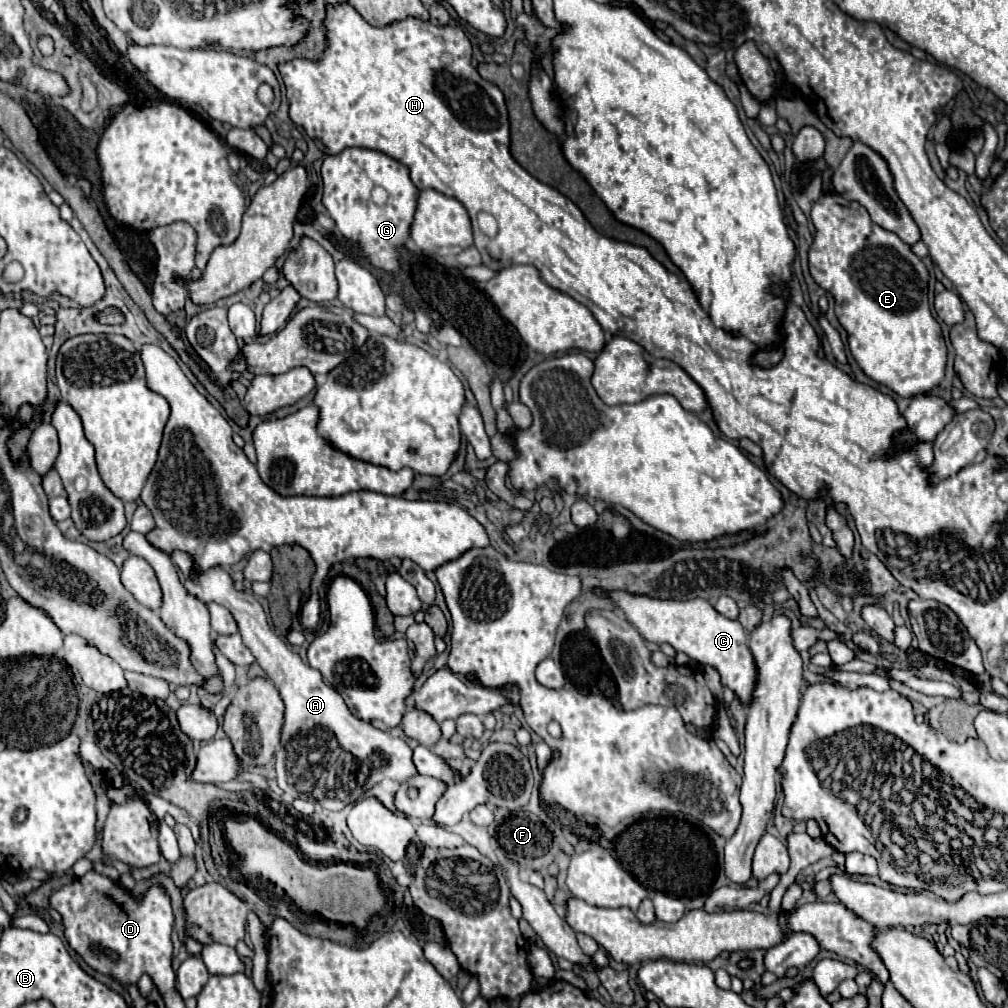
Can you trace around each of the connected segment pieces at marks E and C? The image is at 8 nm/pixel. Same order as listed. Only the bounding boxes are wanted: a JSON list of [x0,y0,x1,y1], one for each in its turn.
[[809,194,947,398],[611,592,757,704]]

